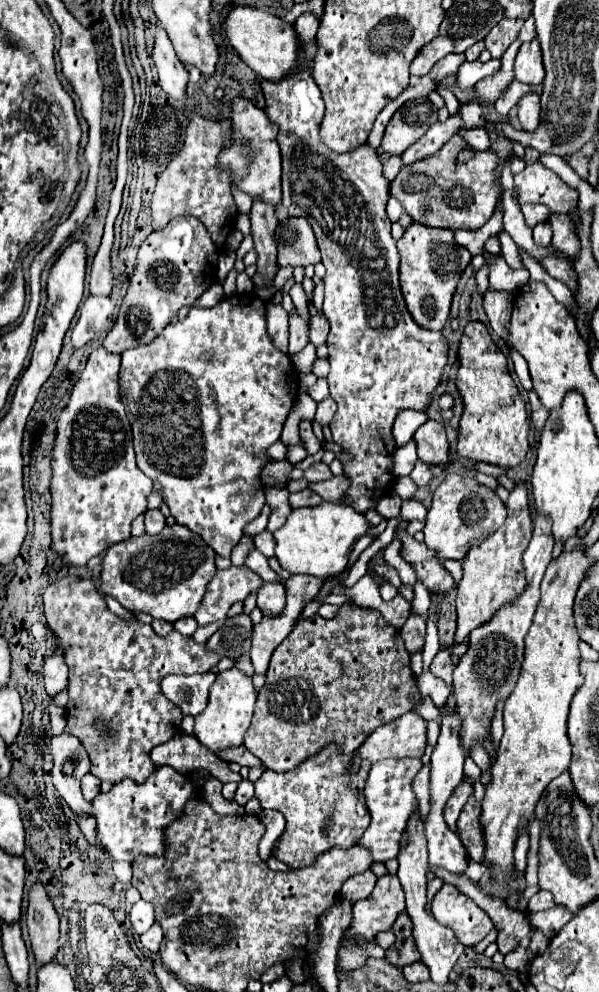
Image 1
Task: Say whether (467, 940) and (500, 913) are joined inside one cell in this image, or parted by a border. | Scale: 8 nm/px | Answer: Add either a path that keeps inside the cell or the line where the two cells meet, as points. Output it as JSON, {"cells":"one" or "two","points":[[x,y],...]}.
{"cells":"two","points":[[445,884],[452,884],[462,894],[474,900],[479,906],[480,912],[488,914],[494,926]]}

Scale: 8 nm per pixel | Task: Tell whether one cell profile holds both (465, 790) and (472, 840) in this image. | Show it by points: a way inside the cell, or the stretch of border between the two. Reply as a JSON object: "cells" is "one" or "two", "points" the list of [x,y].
{"cells":"two","points":[[457,831],[458,818],[460,817],[460,814],[462,813],[462,810],[464,809],[466,802],[468,802],[468,800],[474,795]]}

